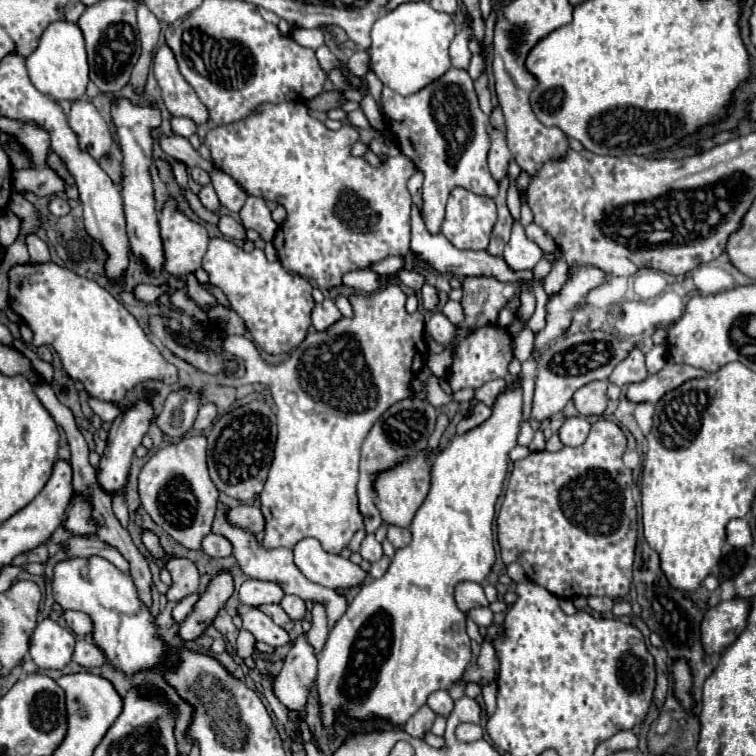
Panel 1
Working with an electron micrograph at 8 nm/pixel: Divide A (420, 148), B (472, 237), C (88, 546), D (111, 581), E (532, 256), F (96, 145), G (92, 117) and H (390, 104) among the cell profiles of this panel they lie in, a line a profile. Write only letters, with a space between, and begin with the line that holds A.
A H
B
C
D
E
F G

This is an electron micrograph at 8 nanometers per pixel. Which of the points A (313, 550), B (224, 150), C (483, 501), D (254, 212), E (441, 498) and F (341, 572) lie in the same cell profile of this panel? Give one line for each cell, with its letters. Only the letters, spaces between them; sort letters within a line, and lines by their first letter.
A F
B
C E
D

